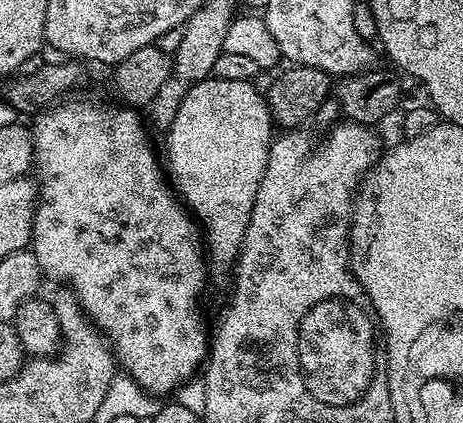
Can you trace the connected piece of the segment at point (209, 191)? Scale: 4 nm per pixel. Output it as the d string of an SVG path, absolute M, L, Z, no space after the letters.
M209 77L203 83L195 83L175 115L175 123L164 134L167 161L167 177L186 209L199 222L207 257L217 265L232 266L241 251L247 223L251 223L251 207L255 207L255 195L259 183L263 183L263 171L267 171L269 145L275 136L275 122L269 114L266 94L256 89L253 81L219 79Z

